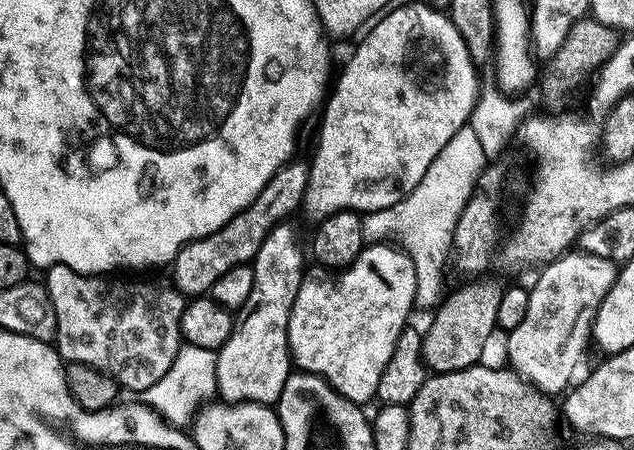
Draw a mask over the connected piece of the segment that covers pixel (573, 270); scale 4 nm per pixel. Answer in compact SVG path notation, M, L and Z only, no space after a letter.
M567 251L539 273L542 274L534 285L529 286L528 315L505 334L506 357L510 360L507 361L509 368L541 393L555 395L561 394L575 380L574 372L586 353L586 344L592 341L596 311L618 278L618 269L607 258Z

